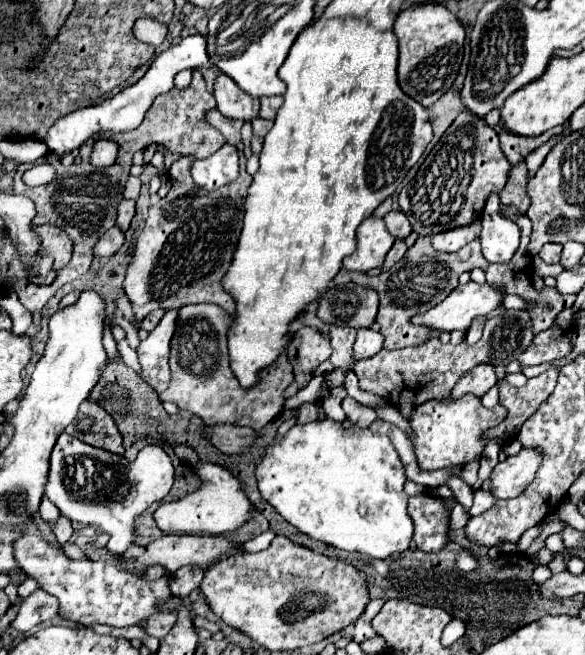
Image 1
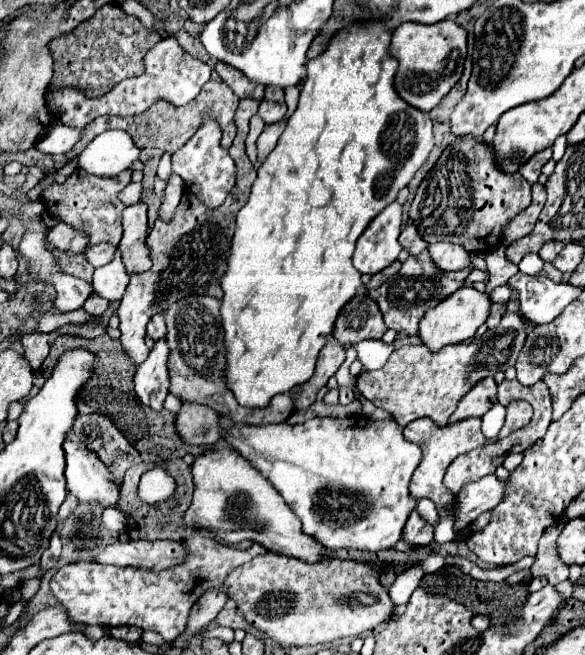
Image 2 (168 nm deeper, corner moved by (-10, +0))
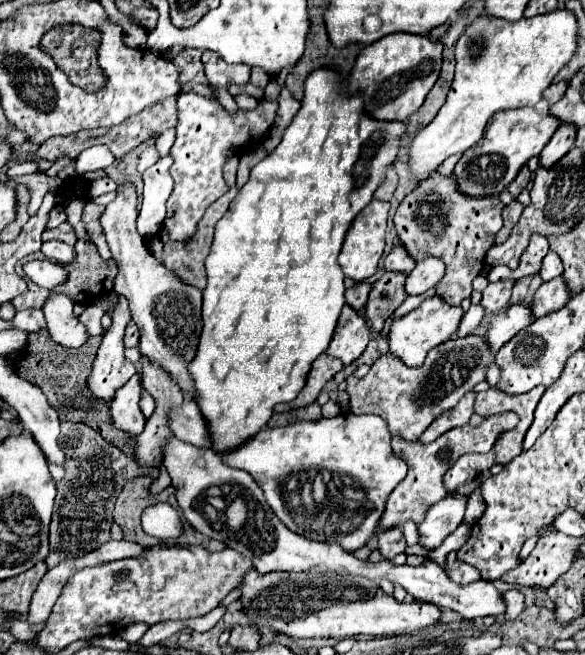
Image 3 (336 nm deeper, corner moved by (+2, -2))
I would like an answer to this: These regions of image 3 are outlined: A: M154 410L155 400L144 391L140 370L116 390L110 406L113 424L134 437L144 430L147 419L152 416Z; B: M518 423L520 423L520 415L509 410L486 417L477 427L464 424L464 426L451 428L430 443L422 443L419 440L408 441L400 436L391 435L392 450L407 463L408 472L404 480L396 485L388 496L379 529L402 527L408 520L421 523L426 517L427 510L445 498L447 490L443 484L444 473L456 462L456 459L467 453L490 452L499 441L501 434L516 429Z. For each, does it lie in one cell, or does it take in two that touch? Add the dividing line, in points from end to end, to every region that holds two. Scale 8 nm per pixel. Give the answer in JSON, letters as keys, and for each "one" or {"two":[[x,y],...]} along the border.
{"A":{"two":[[143,390],[139,399],[139,407],[146,419]]},"B":"one"}

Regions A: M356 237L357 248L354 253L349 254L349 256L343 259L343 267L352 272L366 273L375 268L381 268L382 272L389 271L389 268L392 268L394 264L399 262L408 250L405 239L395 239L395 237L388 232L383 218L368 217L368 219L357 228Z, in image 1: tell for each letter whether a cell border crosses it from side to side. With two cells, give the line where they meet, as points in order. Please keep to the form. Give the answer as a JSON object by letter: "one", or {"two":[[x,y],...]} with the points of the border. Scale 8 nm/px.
{"A":{"two":[[395,239],[385,255],[381,267]]}}

